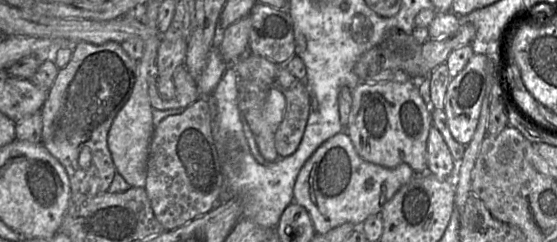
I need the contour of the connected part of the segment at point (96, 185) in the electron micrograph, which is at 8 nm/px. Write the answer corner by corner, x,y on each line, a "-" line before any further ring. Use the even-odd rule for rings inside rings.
78,41
73,45
69,63
59,70
41,108
43,129
40,143
65,168
72,197
93,197
105,193
113,181
116,167
108,148
108,133
116,115
131,95
136,77
137,61
132,59
121,47
121,43
116,41
101,45
-
85,148
90,150
92,160
90,166
83,169
79,166
78,160

